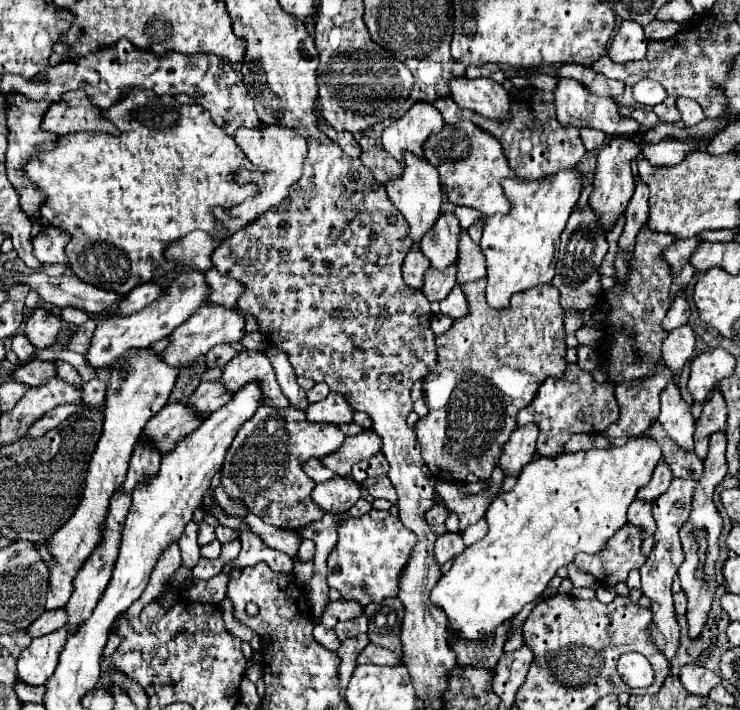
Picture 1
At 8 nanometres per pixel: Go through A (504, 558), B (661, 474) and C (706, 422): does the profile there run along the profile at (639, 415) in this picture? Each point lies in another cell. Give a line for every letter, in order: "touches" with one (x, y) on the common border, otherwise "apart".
A: touches (636, 436)
B: apart
C: apart

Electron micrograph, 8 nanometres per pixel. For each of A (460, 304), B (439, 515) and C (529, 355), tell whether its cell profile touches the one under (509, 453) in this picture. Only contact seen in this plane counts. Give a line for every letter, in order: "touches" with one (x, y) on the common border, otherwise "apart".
A: apart
B: apart
C: touches (505, 444)

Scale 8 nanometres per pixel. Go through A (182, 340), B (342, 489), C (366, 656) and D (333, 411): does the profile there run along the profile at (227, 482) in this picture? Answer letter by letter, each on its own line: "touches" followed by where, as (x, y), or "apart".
A: apart
B: touches (314, 501)
C: apart
D: touches (317, 422)

